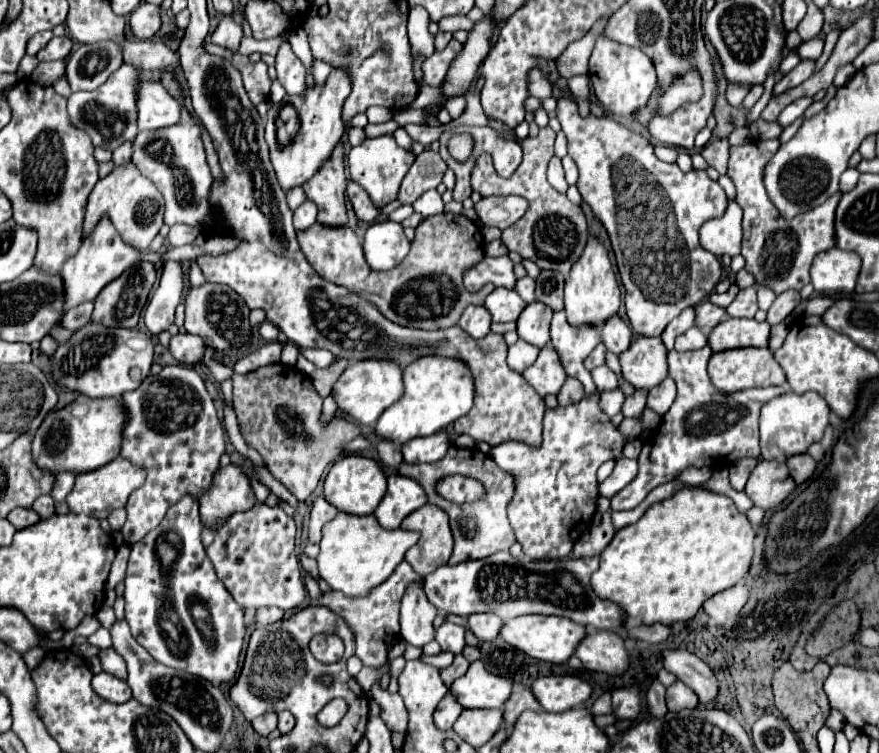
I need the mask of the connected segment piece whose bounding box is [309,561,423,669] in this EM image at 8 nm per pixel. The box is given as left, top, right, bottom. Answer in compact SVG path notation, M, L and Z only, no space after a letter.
M403 561L403 563L397 565L397 569L389 575L387 581L373 587L369 591L369 595L365 595L365 597L345 597L343 593L337 593L337 591L331 589L331 591L321 593L321 597L311 599L309 607L323 605L323 607L331 609L333 613L341 615L347 621L347 625L351 627L353 635L355 635L357 657L363 661L363 665L379 669L379 667L385 665L387 645L393 639L393 635L389 635L387 631L395 631L395 633L399 631L399 603L401 603L401 597L403 597L407 585L411 581L423 581L423 579L417 573L413 573L413 569L411 569L411 565L407 561Z

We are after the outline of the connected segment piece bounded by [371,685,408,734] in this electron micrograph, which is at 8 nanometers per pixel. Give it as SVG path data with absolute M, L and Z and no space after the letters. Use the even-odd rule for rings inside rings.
M381 685L371 687L373 701L381 707L381 719L391 732L405 734L408 727L408 712L399 693L387 693Z

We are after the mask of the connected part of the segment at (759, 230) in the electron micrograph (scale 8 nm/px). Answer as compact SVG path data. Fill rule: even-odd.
M751 141L745 147L731 147L727 177L733 181L737 197L735 201L743 207L743 243L741 255L747 265L745 271L753 275L755 287L769 287L775 295L785 291L801 291L809 283L809 267L817 253L833 247L833 217L835 205L841 193L827 199L823 205L811 209L809 213L799 213L791 221L783 219L767 197L763 185L763 165L779 149L779 141ZM795 229L795 231L793 231Z

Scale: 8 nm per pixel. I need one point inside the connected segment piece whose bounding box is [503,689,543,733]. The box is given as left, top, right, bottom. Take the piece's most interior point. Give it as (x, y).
(521, 700)

